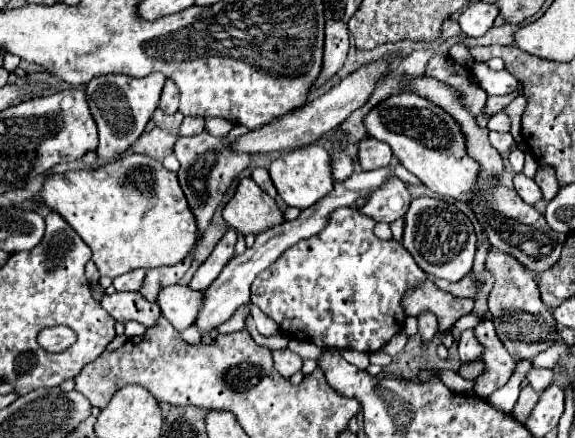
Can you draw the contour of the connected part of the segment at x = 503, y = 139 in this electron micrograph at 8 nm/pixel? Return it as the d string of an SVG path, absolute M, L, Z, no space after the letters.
M491 131L491 133L489 133L489 141L491 141L491 145L493 145L499 153L503 153L503 151L507 151L507 149L511 147L513 137L511 137L511 133L495 133L495 131Z

